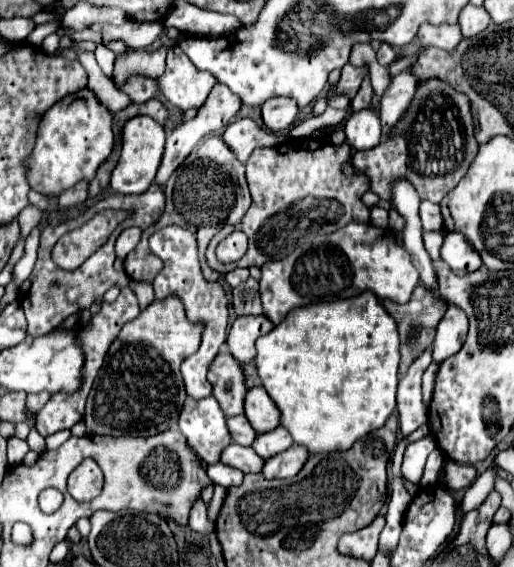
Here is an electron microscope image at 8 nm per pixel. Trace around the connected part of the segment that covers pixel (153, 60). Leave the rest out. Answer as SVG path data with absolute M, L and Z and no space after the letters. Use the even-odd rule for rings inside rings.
M162 45L154 51L148 49L134 49L124 55L120 55L114 63L114 85L122 87L132 77L152 77L158 79L164 73L164 61L166 61L168 47Z

